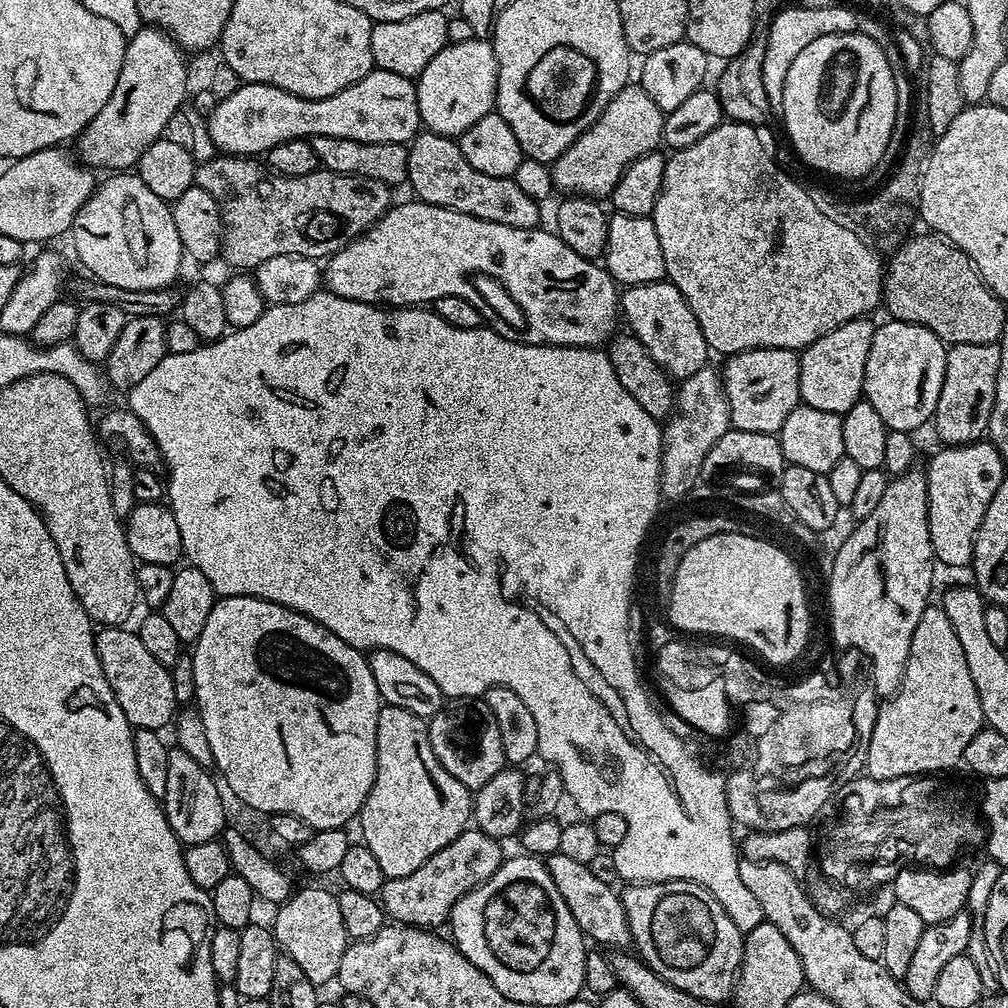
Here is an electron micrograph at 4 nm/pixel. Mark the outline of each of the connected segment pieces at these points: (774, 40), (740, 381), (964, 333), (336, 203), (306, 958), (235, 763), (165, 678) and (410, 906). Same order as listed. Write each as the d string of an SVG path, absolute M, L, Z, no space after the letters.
M824 4L821 8L791 8L785 6L772 17L772 25L769 28L769 38L766 43L766 58L762 63L762 86L766 86L766 98L770 98L770 110L773 114L782 113L782 90L786 90L786 74L790 70L790 65L794 63L794 58L814 42L814 38L822 38L826 34L835 32L859 32L860 16L852 8L843 8L840 4Z
M755 348L736 352L723 361L722 379L728 396L732 427L779 433L782 422L800 399L800 357L791 348Z
M913 235L891 253L882 297L883 307L888 307L887 315L894 320L926 326L945 346L997 343L1006 323L1005 301L984 285L984 279L976 273L976 267L962 249L939 235L927 235Z
M216 154L213 160L201 159L196 166L195 187L204 188L218 202L224 223L220 256L232 270L254 270L266 258L279 256L327 258L377 224L394 203L393 189L377 180L323 170L305 176L279 176L259 159L231 154Z
M304 888L293 891L292 895L275 909L276 921L270 924L276 938L277 949L283 955L294 958L302 974L317 986L333 983L342 962L342 954L348 949L349 938L342 914L338 910L337 893L324 888Z
M221 596L210 610L206 627L202 629L202 634L197 638L190 655L196 691L194 704L202 718L202 726L206 726L212 764L217 773L220 771L224 775L223 783L226 788L228 783L229 790L256 812L294 814L302 818L302 822L310 822L314 830L344 828L351 820L353 823L359 817L360 807L366 802L376 777L376 735L378 714L382 707L378 686L374 686L374 674L370 674L368 656L361 649L342 642L338 634L326 630L326 626L292 608L253 596Z
M128 626L101 627L96 632L96 649L102 674L110 682L110 690L114 690L114 698L118 698L118 706L122 706L122 714L126 714L133 729L164 730L167 724L169 727L178 712L169 665L152 657L140 635Z
M475 826L464 829L454 842L442 846L414 874L402 878L385 879L380 887L378 899L384 908L385 917L397 924L410 924L414 928L439 929L439 924L447 925L452 915L452 908L470 890L474 890L486 878L498 870L506 859L506 851L497 837L481 832Z

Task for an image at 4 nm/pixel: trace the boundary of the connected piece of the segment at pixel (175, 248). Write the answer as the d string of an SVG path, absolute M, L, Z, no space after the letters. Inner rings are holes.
M112 174L109 180L99 185L78 210L70 229L72 248L78 259L84 263L89 277L122 290L158 290L175 285L176 275L180 272L180 263L186 260L184 247L178 238L178 229L174 226L169 201L158 198L138 174Z

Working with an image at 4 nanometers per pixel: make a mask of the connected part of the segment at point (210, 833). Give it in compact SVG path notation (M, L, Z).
M179 746L169 747L168 757L170 779L166 782L166 794L162 797L162 807L168 825L184 846L217 839L226 827L224 800L220 797L221 785L212 781L213 773L205 765L194 762L194 758L190 758L190 754L186 754L186 750Z

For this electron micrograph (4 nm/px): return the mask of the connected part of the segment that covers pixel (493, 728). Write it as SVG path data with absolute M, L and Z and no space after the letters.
M474 696L453 699L431 716L427 726L434 758L469 790L486 786L506 766L502 734L498 734L498 722L494 722L494 714L490 714L490 706L484 699Z

